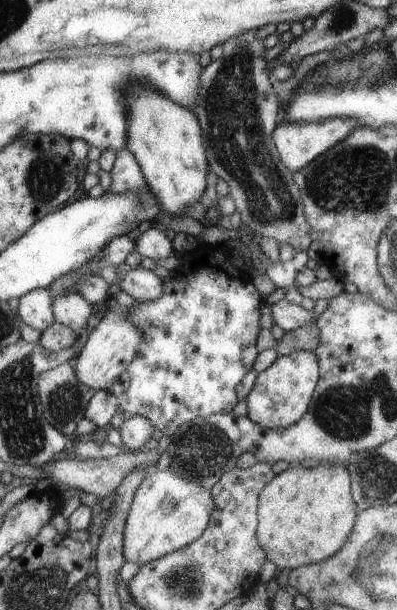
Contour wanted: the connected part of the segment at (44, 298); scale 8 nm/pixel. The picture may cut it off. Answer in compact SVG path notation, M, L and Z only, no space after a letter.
M34 288L18 298L17 316L28 327L40 332L55 321L51 308L52 297L48 291L48 288Z

